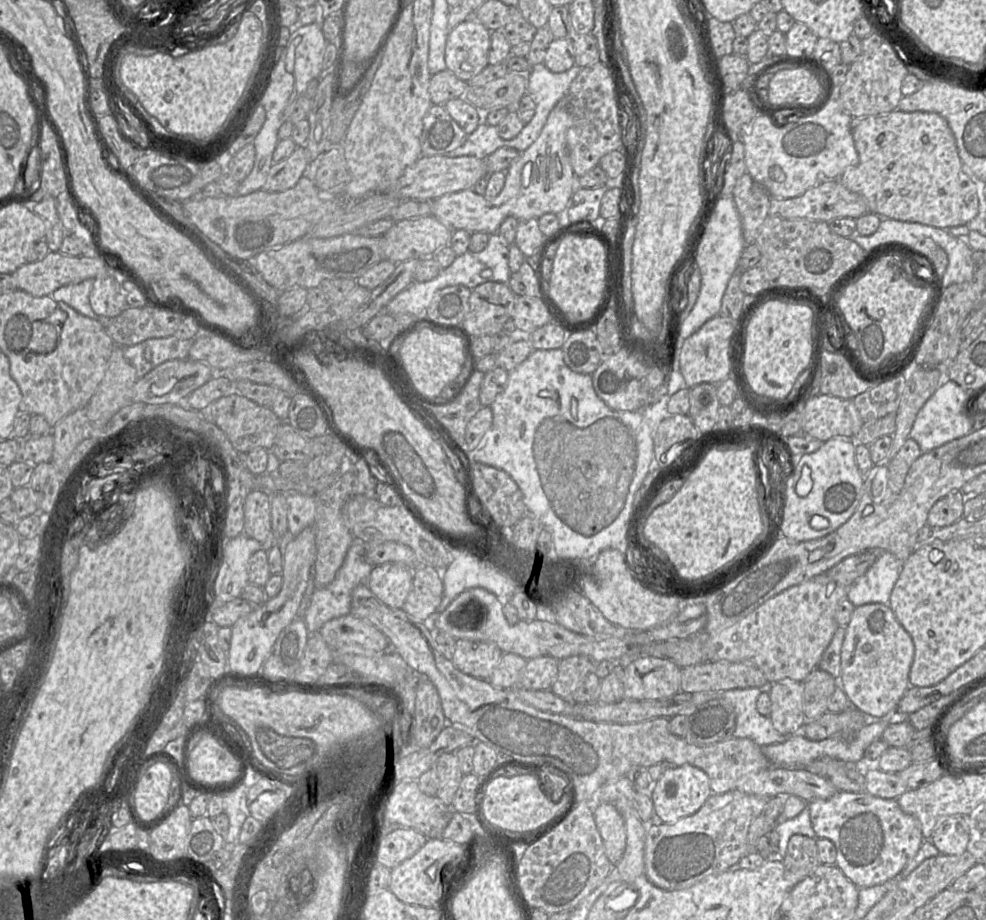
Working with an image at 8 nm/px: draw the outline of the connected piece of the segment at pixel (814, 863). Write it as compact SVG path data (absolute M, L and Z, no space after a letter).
M801 834L792 835L783 859L784 879L789 890L820 865L817 838Z

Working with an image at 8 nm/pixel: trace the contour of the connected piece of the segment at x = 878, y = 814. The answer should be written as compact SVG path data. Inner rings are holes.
M837 791L828 799L807 803L817 838L831 840L837 850L836 866L858 888L883 884L896 876L918 852L924 837L918 820L905 813L896 799L884 799L867 792Z

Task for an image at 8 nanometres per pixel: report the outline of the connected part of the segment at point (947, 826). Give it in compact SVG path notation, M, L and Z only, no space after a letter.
M967 815L941 816L936 822L930 841L940 854L963 854L967 850L970 841Z

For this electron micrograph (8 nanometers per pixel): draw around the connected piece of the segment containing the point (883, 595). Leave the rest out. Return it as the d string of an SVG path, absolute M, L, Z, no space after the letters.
M890 552L877 553L874 564L848 588L847 599L855 607L875 603L890 606L890 597L903 561Z

